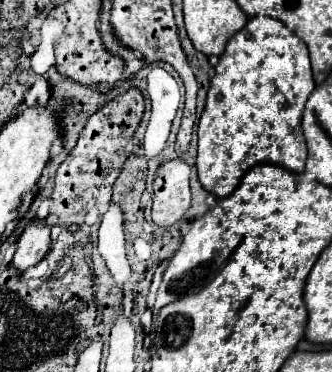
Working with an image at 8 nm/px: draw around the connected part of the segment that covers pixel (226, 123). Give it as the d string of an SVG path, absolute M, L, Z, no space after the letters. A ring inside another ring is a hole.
M255 16L235 34L219 58L207 92L205 112L199 120L197 172L201 186L219 196L229 196L243 174L257 164L283 166L303 172L307 146L301 129L301 112L315 82L305 42L277 18Z

